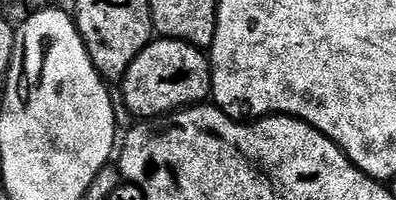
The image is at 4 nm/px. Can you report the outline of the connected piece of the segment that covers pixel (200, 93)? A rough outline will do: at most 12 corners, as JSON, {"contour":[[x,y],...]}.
{"contour":[[186,40],[147,41],[121,75],[142,120],[208,94],[208,62]]}

